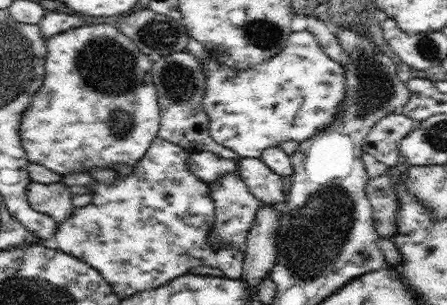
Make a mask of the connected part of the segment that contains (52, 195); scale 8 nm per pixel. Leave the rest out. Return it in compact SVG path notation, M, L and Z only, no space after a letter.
M31 181L28 184L27 200L33 210L49 215L55 222L63 222L72 215L74 204L69 187L62 181L41 184Z

